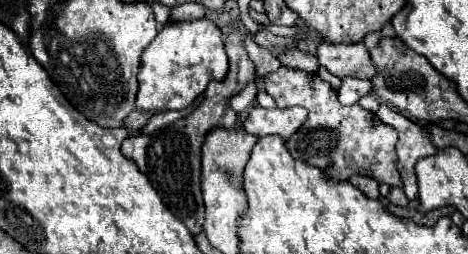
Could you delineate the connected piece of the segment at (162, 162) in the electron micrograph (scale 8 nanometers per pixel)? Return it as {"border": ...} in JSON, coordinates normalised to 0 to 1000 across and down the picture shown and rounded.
{"border":[[[496,130],[483,161],[483,209],[491,232],[491,280],[479,319],[462,327],[453,319],[440,350],[440,390],[432,413],[423,413],[402,461],[380,469],[376,484],[338,508],[325,531],[274,531],[261,563],[261,602],[282,626],[299,681],[316,697],[325,736],[346,776],[350,807],[393,870],[393,886],[419,925],[432,909],[436,886],[436,799],[432,799],[432,752],[427,752],[427,618],[432,618],[432,571],[457,500],[500,500],[504,445],[483,421],[487,390],[504,366],[513,366],[538,311],[543,311],[543,256],[530,232],[530,209],[521,201],[521,130]]]}

